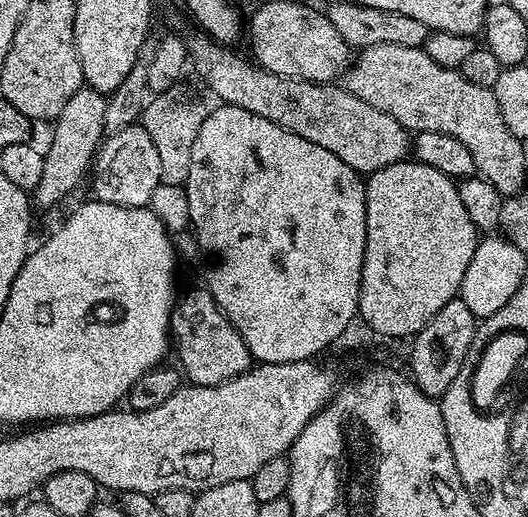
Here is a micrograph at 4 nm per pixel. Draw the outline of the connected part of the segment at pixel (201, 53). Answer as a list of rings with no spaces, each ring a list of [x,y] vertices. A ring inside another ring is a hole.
[[[205,34],[188,39],[188,55],[193,68],[208,88],[224,104],[239,106],[276,122],[306,141],[322,146],[360,174],[370,174],[404,159],[411,150],[411,136],[392,115],[364,102],[345,86],[313,83],[273,74],[250,59],[245,60],[228,45]]]

